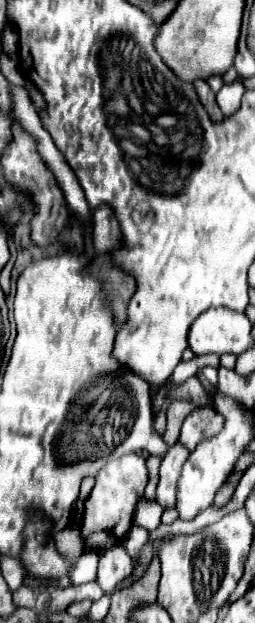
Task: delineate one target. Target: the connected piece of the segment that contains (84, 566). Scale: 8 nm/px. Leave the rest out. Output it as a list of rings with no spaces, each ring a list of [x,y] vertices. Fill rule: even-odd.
[[[88,551],[81,555],[74,568],[74,577],[70,577],[70,585],[82,585],[96,579],[98,569],[98,555],[95,551]]]

